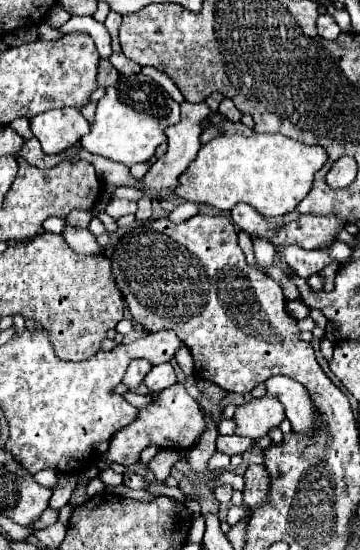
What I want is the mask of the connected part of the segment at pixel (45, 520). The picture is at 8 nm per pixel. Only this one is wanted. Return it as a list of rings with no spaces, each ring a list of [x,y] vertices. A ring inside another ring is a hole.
[[[45,509],[45,513],[33,523],[33,529],[45,529],[57,521],[57,513],[53,509]]]

